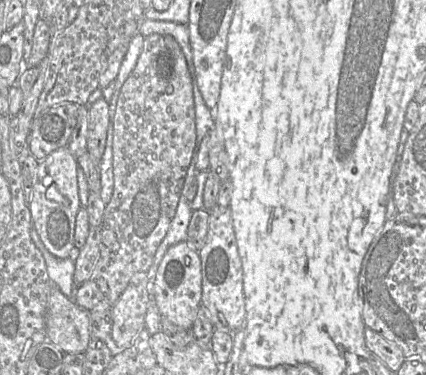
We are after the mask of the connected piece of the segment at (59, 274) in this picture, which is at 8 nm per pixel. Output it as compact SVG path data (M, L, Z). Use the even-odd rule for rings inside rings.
M31 229L31 238L36 247L42 253L47 267L47 273L51 281L56 285L64 295L68 298L73 298L75 290L78 286L75 285L73 275L75 271L75 260L71 258L57 258L51 254L44 246L38 233Z

